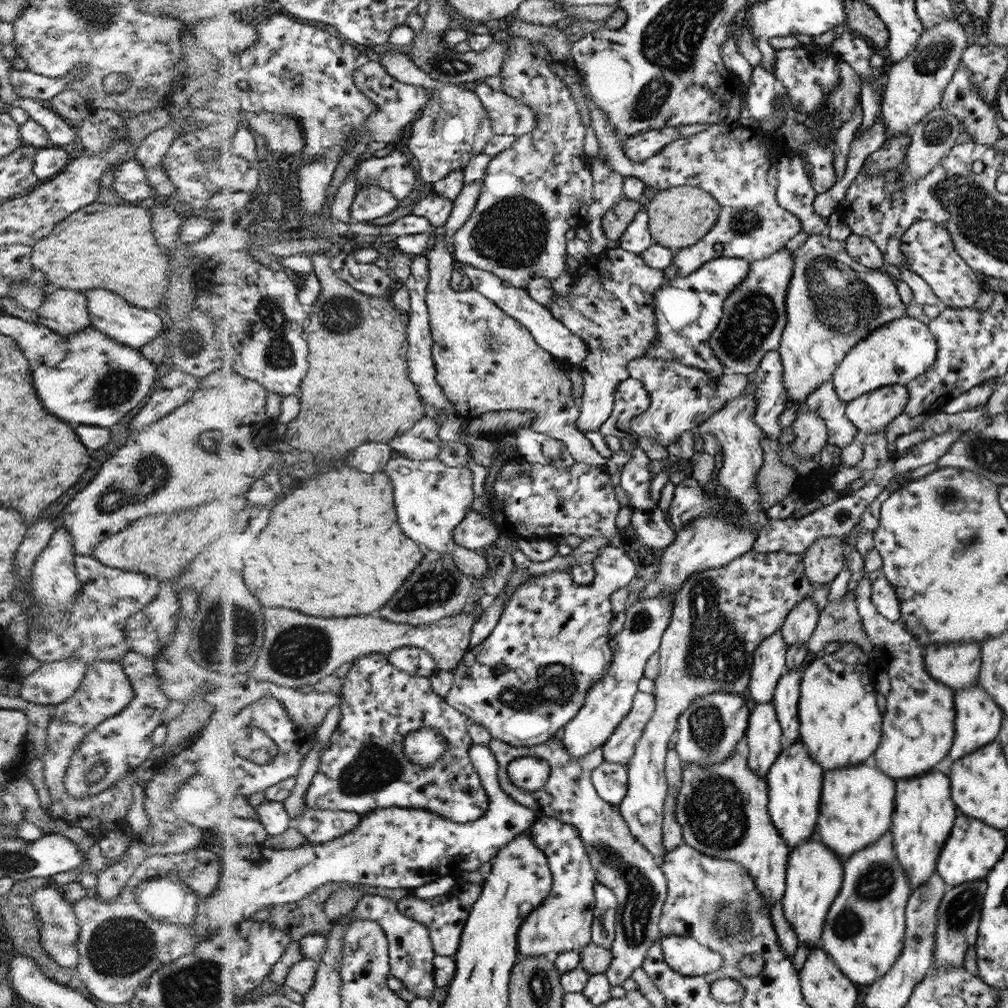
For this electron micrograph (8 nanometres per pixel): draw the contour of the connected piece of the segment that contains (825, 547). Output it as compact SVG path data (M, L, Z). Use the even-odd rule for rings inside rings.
M820 537L804 552L806 576L815 585L825 585L837 579L845 568L844 538Z

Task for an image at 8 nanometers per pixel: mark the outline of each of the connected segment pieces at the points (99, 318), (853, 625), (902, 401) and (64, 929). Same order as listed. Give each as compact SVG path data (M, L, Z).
M102 288L88 290L86 298L91 326L120 344L141 350L145 344L148 344L151 340L162 334L164 325L155 310L150 311L138 308L130 304L127 299L116 296L114 292L102 290Z
M855 590L848 591L841 601L829 601L821 610L817 627L806 643L809 650L820 656L830 642L853 642L866 652L875 650L858 612Z
M895 384L866 393L845 405L845 415L864 435L885 432L909 402L905 385Z
M48 885L37 888L31 896L36 907L36 914L42 921L43 943L48 955L60 966L76 967L79 963L77 943L79 940L78 919L74 913L73 904L64 899L62 889L57 885Z

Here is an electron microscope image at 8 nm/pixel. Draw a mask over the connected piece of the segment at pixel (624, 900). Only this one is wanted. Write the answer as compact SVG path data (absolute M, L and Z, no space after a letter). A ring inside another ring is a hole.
M557 734L546 743L521 748L510 746L493 738L489 742L498 761L498 782L502 790L512 800L532 809L537 816L556 817L559 821L573 825L580 832L585 843L585 851L593 869L597 872L597 882L606 888L613 889L617 897L615 923L615 940L612 944L612 966L605 973L612 987L623 986L631 978L634 970L642 968L642 963L655 942L660 941L659 921L668 898L668 879L657 858L629 831L616 804L610 804L598 796L591 774L600 766L603 759L603 746L595 748L591 754L580 759L572 759L563 747L561 735ZM524 757L538 757L545 760L551 771L546 784L533 793L514 786L507 775L507 764L512 760Z

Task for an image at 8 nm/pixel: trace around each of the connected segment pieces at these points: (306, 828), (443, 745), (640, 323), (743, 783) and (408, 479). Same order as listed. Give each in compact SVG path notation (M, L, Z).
M309 804L305 806L294 828L302 831L313 844L333 842L361 826L362 815L347 810L318 810Z
M422 728L404 740L404 751L420 767L432 767L449 750L446 736L434 728Z
M620 247L606 248L597 255L591 255L591 258L580 265L586 265L589 268L588 273L582 277L574 275L572 291L568 297L561 297L554 292L553 301L548 310L584 341L588 351L587 358L576 366L581 372L584 385L583 395L578 400L581 412L577 420L577 428L581 433L588 433L600 430L606 423L606 419L613 414L618 383L629 378L628 364L634 359L644 357L645 352L659 338L655 319L655 293L668 279L663 269L651 267L638 253L628 252Z
M735 750L729 757L726 757L722 762L713 765L702 765L696 763L686 763L681 770L681 785L676 793L675 817L678 824L681 824L684 843L693 845L695 849L699 849L706 856L720 857L721 859L733 860L741 864L753 876L757 884L759 893L763 896L764 906L771 912L772 908L776 906L776 901L783 898L785 895L785 888L788 883L788 860L790 855L790 846L787 844L785 838L781 835L777 826L773 823L773 817L769 812L769 786L768 780L760 775L757 775L750 767L748 758L742 756L740 750Z
M396 451L386 467L386 472L396 484L398 512L402 516L402 526L406 528L406 532L410 532L410 538L418 540L426 548L426 552L438 551L454 558L464 574L482 577L488 569L486 560L476 554L476 550L460 546L454 538L454 531L470 514L472 500L475 500L472 470L450 467L441 459L413 460Z

